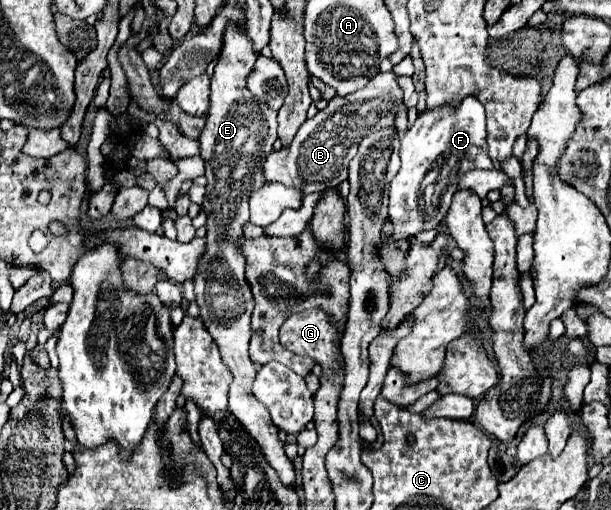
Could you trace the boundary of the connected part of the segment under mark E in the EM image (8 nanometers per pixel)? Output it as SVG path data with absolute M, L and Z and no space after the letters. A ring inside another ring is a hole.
M227 24L223 32L223 46L217 56L215 74L211 78L211 100L209 112L205 116L205 128L199 136L201 158L205 160L207 194L203 200L203 212L207 216L207 246L203 256L197 260L195 272L195 296L201 310L201 320L213 340L217 342L225 366L233 374L229 386L229 410L235 418L255 436L267 462L275 468L283 484L291 486L295 482L295 472L291 460L285 456L283 444L277 438L277 428L273 426L267 408L253 396L251 384L255 380L255 366L249 360L249 318L253 310L253 296L245 280L245 258L241 252L243 226L249 222L249 198L267 180L263 176L263 164L273 142L277 140L277 110L259 102L245 84L257 54L253 52L253 42L241 24Z

